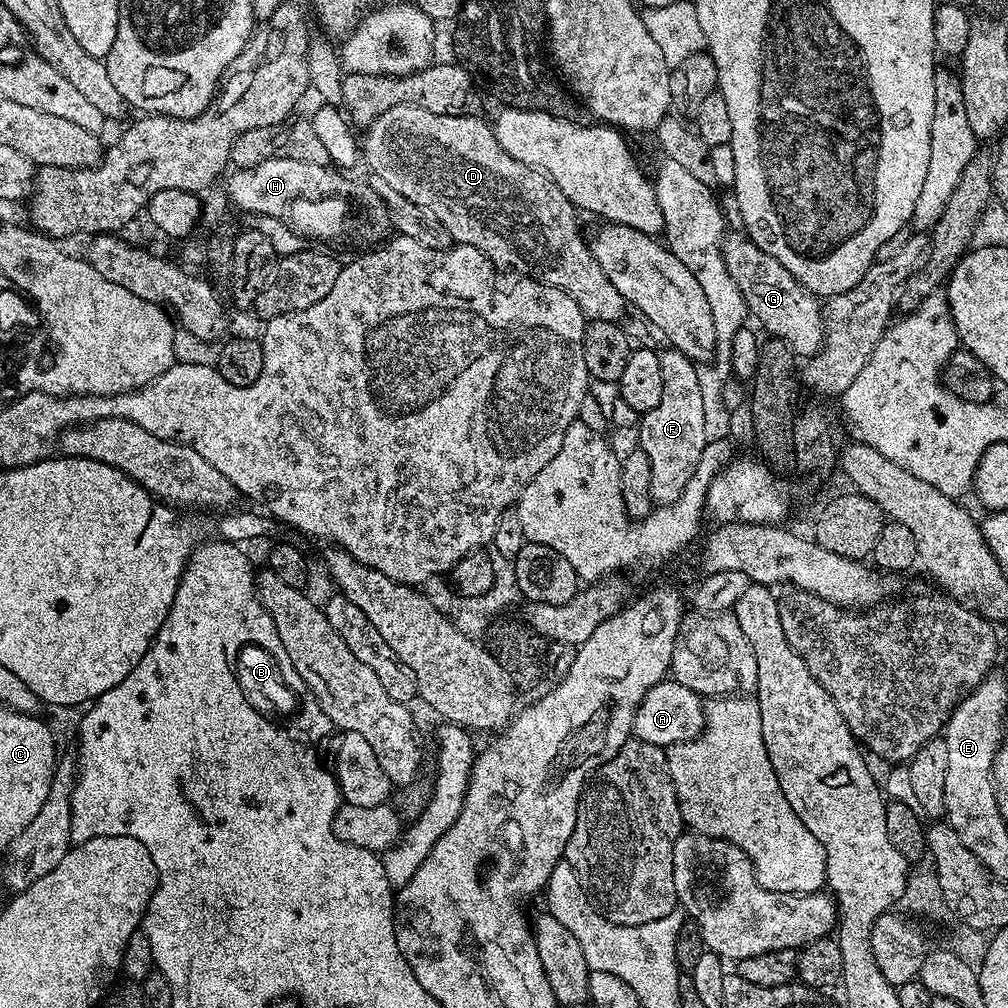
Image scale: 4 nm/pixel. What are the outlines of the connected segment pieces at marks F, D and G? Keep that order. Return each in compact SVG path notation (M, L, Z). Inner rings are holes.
M668 346L660 352L662 366L662 399L654 410L643 413L639 417L638 447L650 458L650 494L657 505L672 504L686 490L690 478L698 470L698 462L702 458L702 450L706 450L709 440L706 438L706 417L702 411L702 386L698 386L697 365L686 354L677 348Z
M403 104L392 108L390 120L388 116L379 116L373 124L367 125L365 132L368 133L362 136L362 160L365 165L368 163L367 171L376 173L387 185L391 185L393 189L397 190L398 194L402 195L403 198L424 208L425 212L436 220L437 224L444 229L451 239L453 236L453 241L456 244L474 246L484 253L496 265L497 269L509 268L512 274L516 276L528 276L531 280L549 284L566 294L570 294L570 298L574 298L574 302L578 302L582 314L588 320L623 321L626 301L622 298L622 294L618 294L618 290L614 290L614 282L610 282L610 278L606 278L606 274L602 274L602 266L598 266L598 262L592 256L589 241L586 236L584 240L583 234L580 233L580 224L576 221L576 216L578 217L577 208L572 205L570 198L566 198L566 194L562 194L562 190L558 190L556 183L545 172L540 171L539 168L529 168L527 164L522 163L518 158L510 158L510 154L506 154L506 150L502 150L493 125L489 121L487 124L486 121L479 120L476 114L451 116L445 112L433 112L431 108L419 108L413 104Z
M729 231L721 244L721 252L753 321L756 320L768 332L767 335L783 341L797 357L815 356L824 342L821 301L806 291L776 258L766 254L743 233Z

